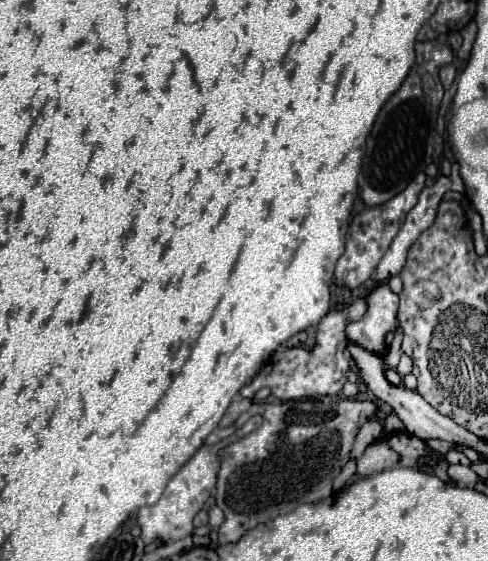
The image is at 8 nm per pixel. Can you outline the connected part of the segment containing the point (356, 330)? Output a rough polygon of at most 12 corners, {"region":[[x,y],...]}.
{"region":[[388,283],[366,295],[366,313],[346,325],[350,341],[384,353],[396,329],[398,295]]}

